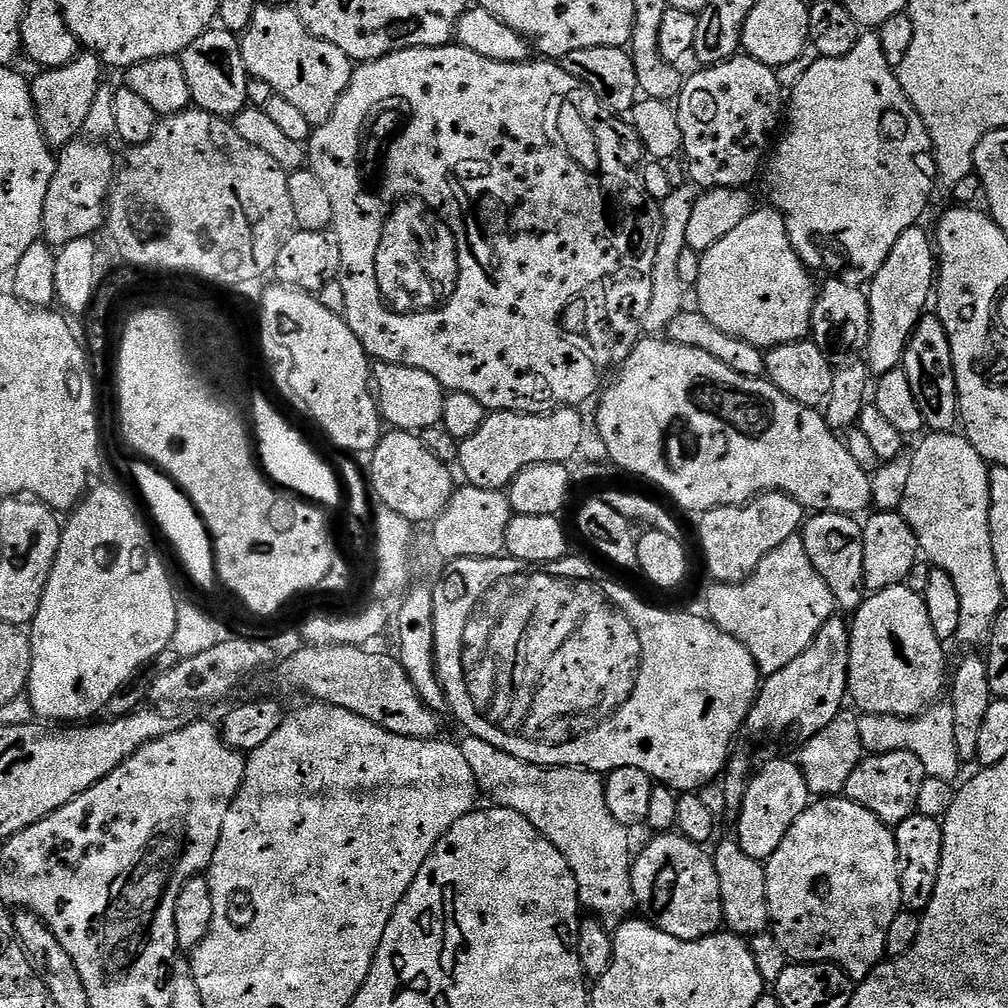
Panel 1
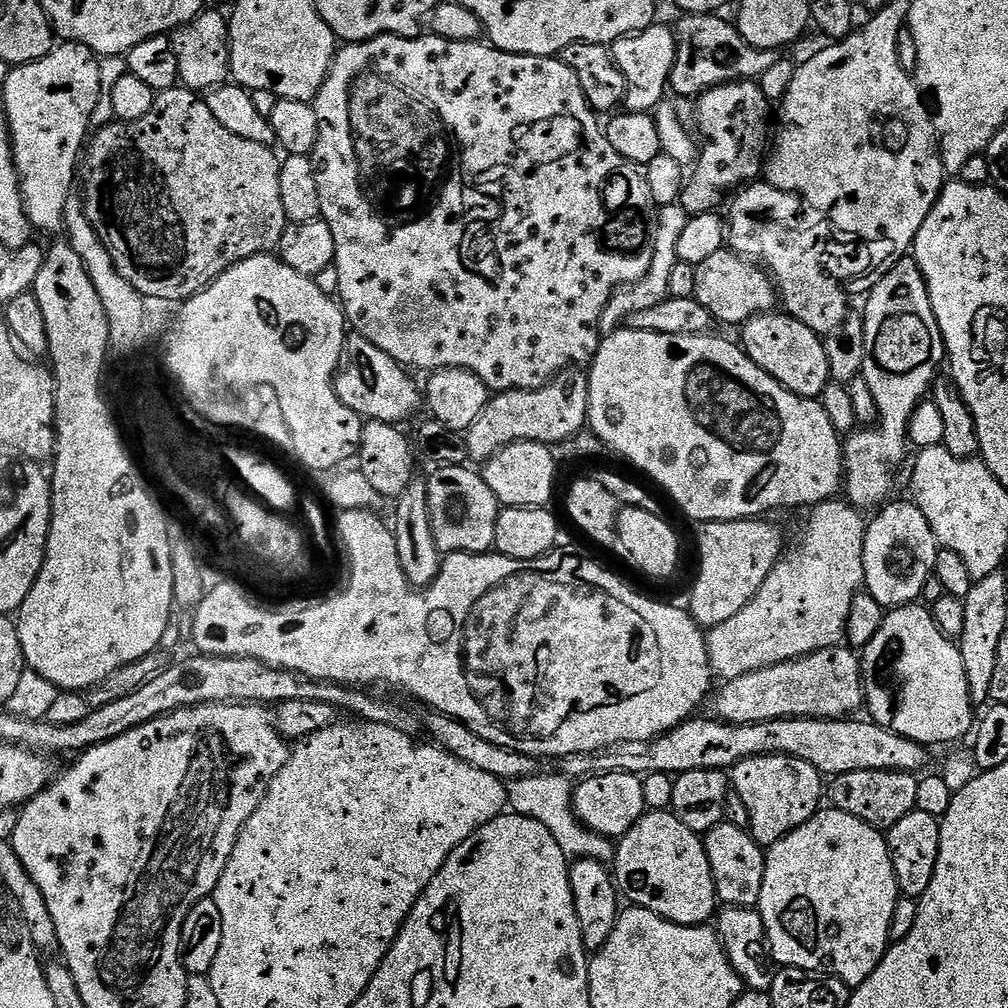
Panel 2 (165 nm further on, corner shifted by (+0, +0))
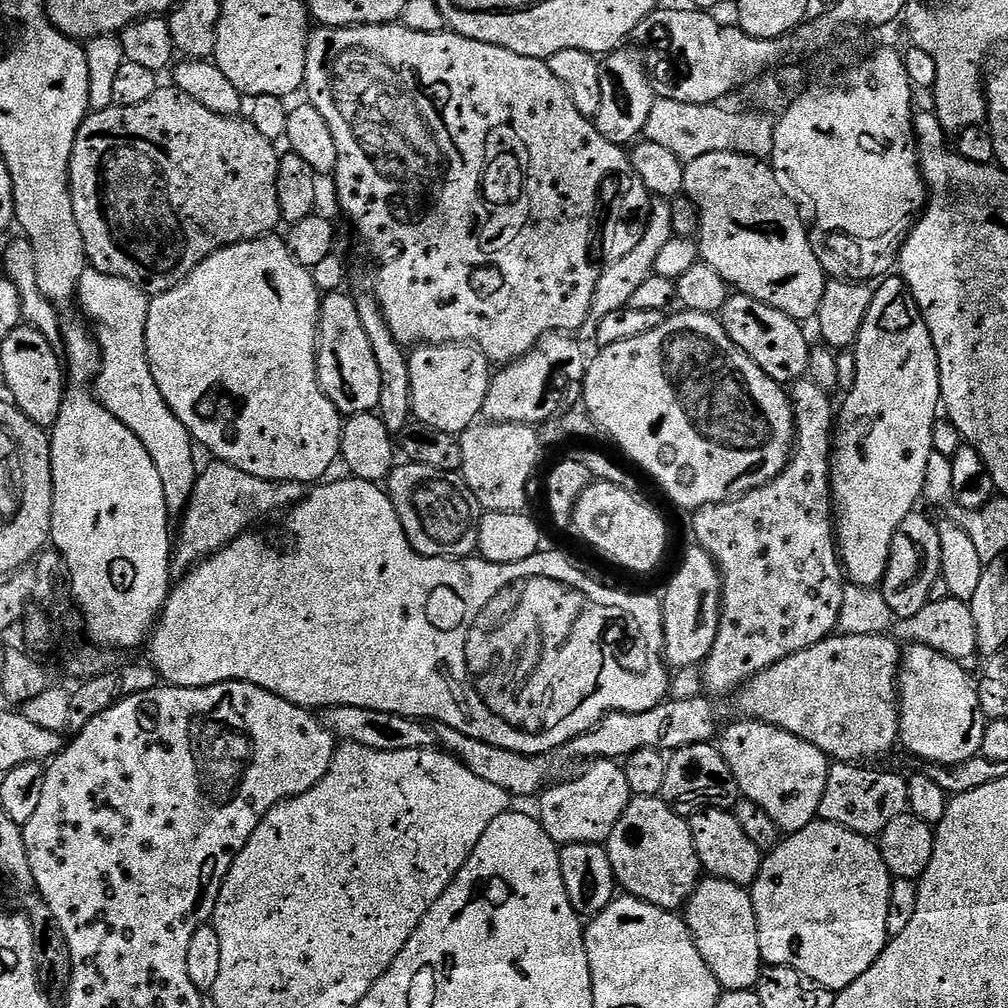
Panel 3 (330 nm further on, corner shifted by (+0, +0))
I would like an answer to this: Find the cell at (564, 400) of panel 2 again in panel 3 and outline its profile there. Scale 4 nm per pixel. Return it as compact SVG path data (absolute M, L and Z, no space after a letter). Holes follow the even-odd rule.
M550 332L511 364L503 365L500 372L488 381L488 393L482 413L485 421L493 424L514 423L537 426L555 416L561 409L581 403L584 394L586 356L580 344L568 334Z

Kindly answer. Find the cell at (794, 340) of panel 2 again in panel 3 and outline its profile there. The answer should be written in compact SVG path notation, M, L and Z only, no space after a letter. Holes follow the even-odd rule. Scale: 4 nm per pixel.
M747 294L729 295L719 310L718 319L726 334L770 378L788 386L808 376L810 343L801 321L782 314L774 306Z

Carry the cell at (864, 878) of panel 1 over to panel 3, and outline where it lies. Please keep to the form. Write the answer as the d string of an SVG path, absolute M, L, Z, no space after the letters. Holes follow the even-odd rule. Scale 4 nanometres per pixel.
M817 818L812 821L810 826L785 835L761 859L758 878L750 885L752 905L758 922L758 946L760 947L761 961L774 968L793 968L798 970L798 974L810 978L815 984L819 984L821 988L828 988L835 993L841 992L846 986L850 986L858 978L862 978L862 974L866 974L866 970L870 970L870 966L874 966L874 962L880 957L885 946L888 945L890 937L886 930L886 914L890 911L890 890L892 889L893 879L894 877L889 872L875 839L860 836L858 833L846 830L834 822L826 822Z

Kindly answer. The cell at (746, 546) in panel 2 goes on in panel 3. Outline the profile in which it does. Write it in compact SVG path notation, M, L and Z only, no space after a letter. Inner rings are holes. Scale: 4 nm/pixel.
M692 546L662 595L664 659L673 669L696 668L703 665L704 659L710 654L714 638L718 638L721 583L722 573L708 551Z

